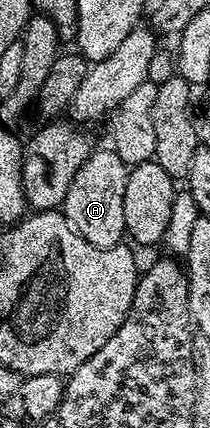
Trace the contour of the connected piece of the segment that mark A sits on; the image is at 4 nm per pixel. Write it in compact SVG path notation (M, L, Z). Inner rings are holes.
M110 148L92 149L91 155L77 168L73 184L69 184L61 212L89 244L97 248L118 246L125 238L125 184L129 167Z

